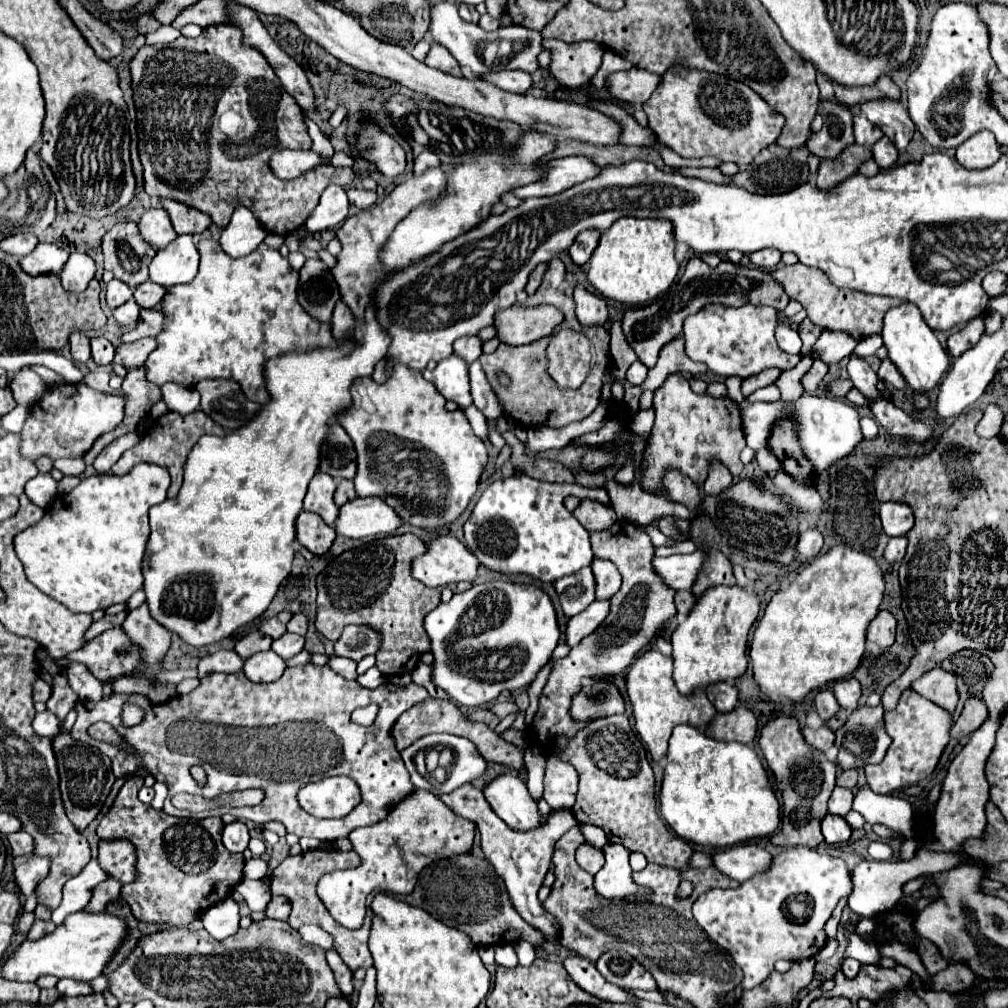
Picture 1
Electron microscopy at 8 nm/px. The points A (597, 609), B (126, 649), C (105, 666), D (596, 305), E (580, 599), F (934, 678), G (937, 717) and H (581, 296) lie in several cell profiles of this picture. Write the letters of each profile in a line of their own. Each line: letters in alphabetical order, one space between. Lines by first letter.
A
B C
D H
E
F
G

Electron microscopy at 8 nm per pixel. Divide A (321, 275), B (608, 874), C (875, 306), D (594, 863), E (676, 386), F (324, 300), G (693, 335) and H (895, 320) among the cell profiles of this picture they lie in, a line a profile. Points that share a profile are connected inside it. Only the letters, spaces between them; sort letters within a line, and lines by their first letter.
A F
B
C
D
E
G
H

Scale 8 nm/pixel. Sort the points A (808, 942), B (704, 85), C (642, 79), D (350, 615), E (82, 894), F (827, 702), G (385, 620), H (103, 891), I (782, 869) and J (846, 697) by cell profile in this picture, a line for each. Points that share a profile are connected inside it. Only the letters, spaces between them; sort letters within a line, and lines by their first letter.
A I
B
C
D G
E
F
H
J

